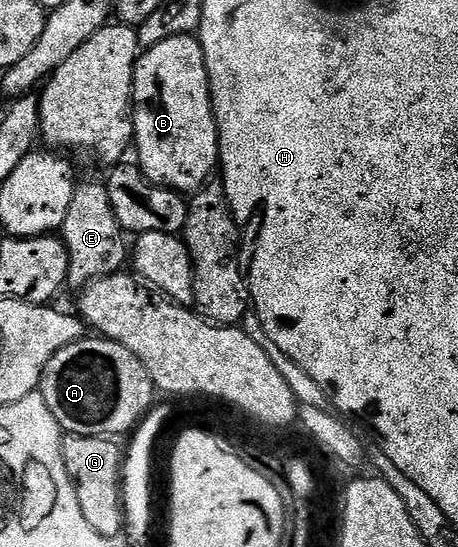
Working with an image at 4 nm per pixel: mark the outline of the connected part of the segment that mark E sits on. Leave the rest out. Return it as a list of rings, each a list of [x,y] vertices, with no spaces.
[[[80,180],[73,191],[73,199],[69,202],[69,211],[65,214],[65,223],[61,230],[63,241],[71,256],[67,285],[82,291],[85,286],[92,285],[97,279],[120,272],[129,261],[128,234],[117,223],[117,215],[113,215],[113,207],[109,201],[109,191],[102,180]]]

